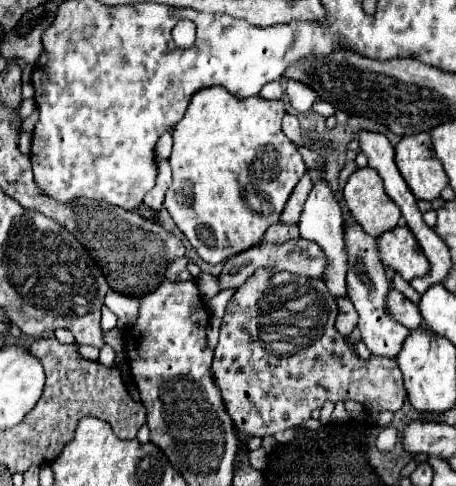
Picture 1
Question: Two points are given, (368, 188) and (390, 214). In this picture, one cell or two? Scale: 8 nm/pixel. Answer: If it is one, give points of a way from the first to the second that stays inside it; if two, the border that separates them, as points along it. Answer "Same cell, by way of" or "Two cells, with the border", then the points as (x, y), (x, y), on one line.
Same cell, by way of (376, 202)

